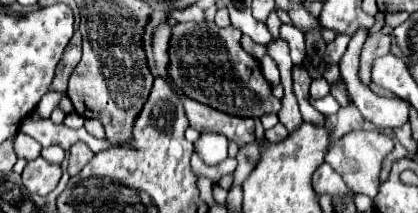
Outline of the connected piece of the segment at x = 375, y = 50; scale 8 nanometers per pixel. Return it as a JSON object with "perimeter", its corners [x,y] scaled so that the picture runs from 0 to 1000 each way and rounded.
{"perimeter":[[[909,150],[883,160],[861,254],[861,376],[885,394],[890,296],[902,268],[933,249],[935,174]]]}

